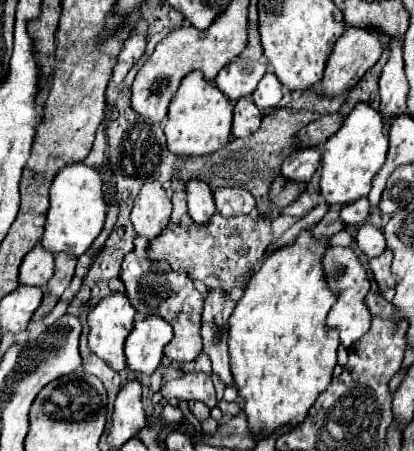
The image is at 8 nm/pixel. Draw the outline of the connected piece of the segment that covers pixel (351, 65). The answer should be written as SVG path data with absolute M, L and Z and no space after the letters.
M353 27L345 29L345 33L335 41L335 47L327 61L325 75L319 83L319 89L313 89L313 91L323 93L327 97L335 97L347 89L353 89L359 83L359 79L379 61L385 45L387 41L383 41L383 35L379 29L353 29Z

